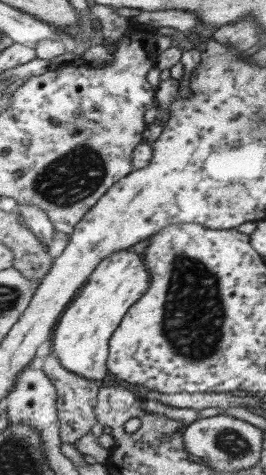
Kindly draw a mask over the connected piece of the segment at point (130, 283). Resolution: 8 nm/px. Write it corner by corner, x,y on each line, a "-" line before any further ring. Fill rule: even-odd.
122,249
110,253
94,268
79,288
74,300
62,312
55,325
52,354
62,367
76,376
100,381
106,370
107,343
128,308
138,300
150,284
150,273
138,252

